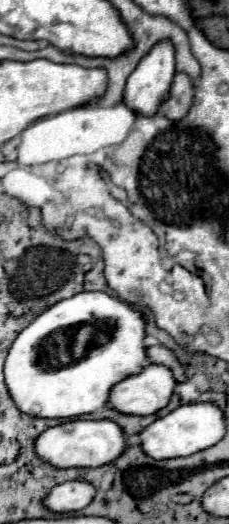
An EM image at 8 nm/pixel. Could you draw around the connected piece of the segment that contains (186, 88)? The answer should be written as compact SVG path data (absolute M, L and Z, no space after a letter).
M177 73L169 91L169 99L159 107L159 115L165 115L167 119L183 119L189 113L189 107L193 103L193 81L185 73Z

